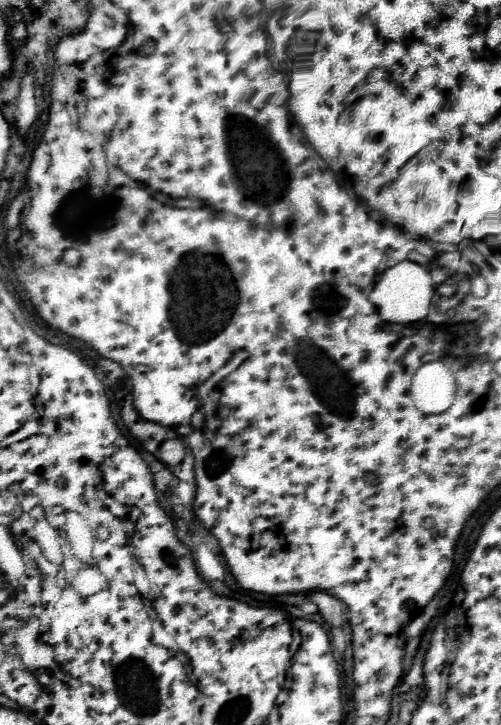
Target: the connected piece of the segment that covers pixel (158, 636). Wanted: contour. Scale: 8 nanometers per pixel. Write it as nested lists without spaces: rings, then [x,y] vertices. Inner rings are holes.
[[[152,620],[152,642],[156,644],[156,646],[162,646],[164,650],[170,650],[170,652],[178,652],[178,644],[174,642],[174,638],[166,632],[166,628],[162,626],[162,622],[160,620]]]

